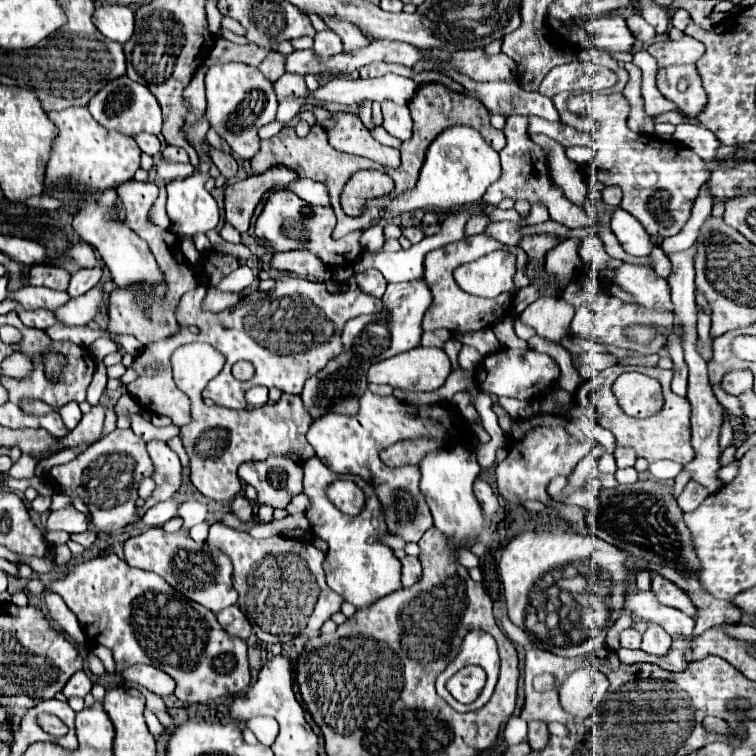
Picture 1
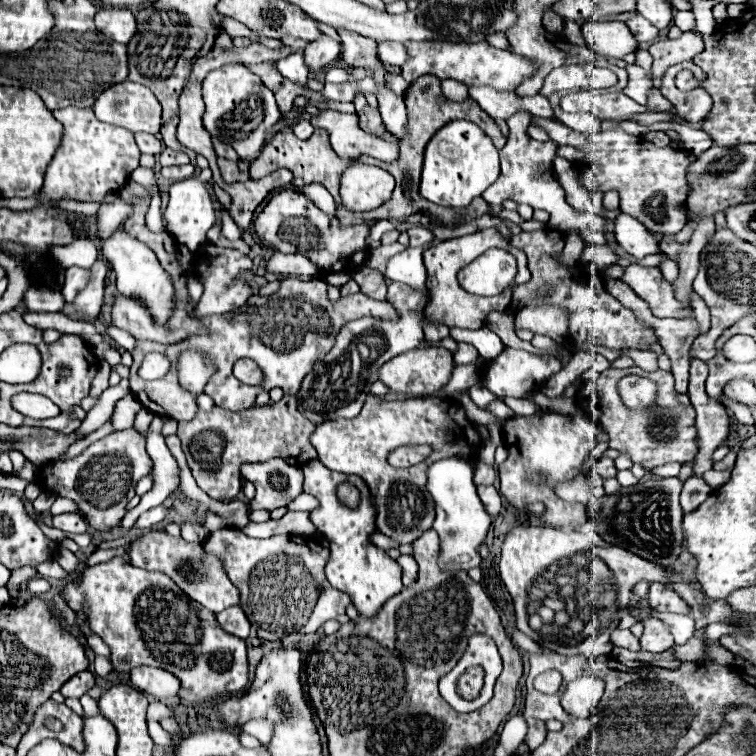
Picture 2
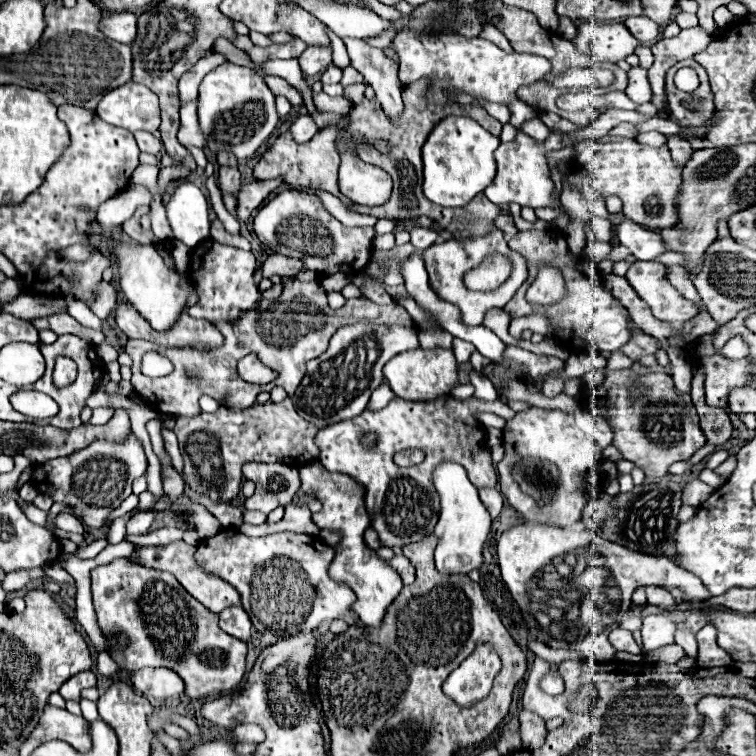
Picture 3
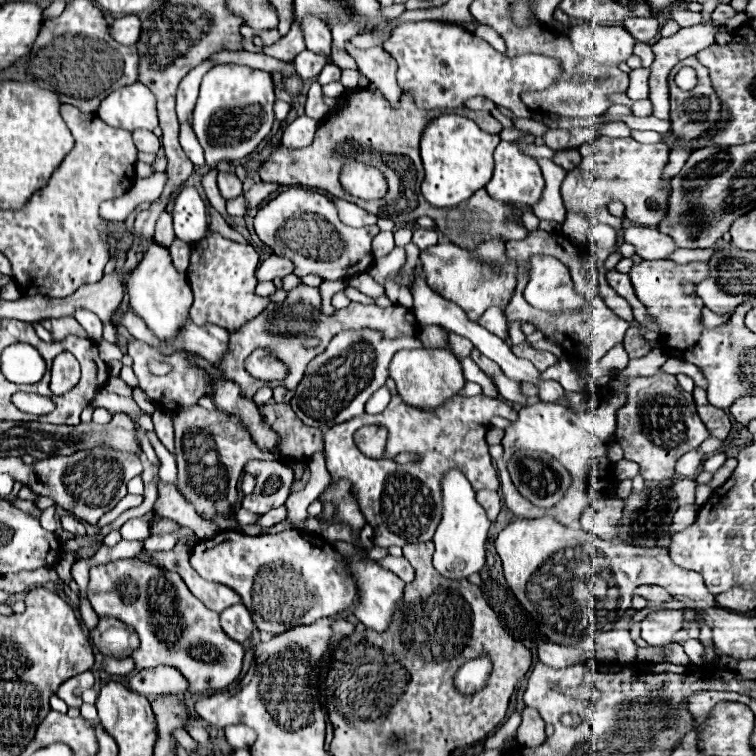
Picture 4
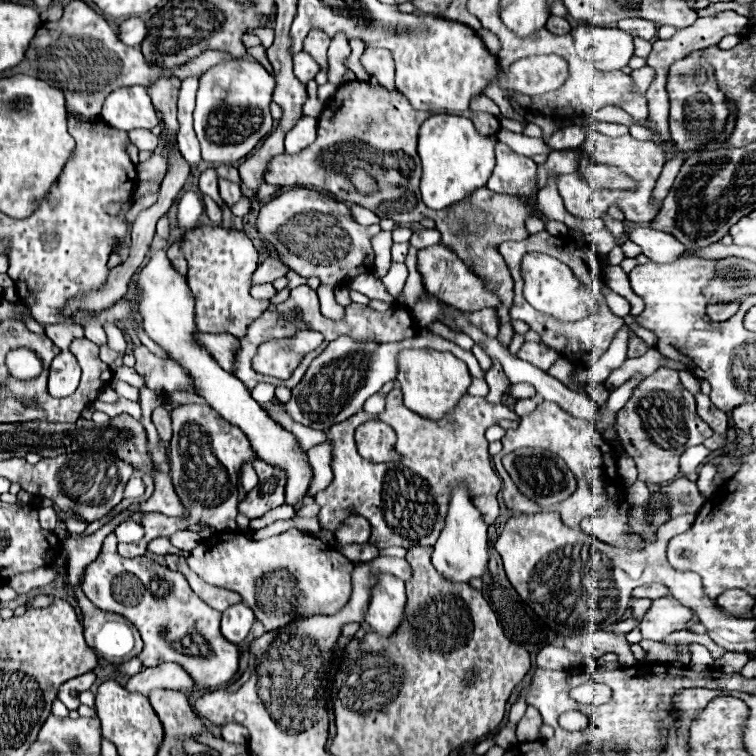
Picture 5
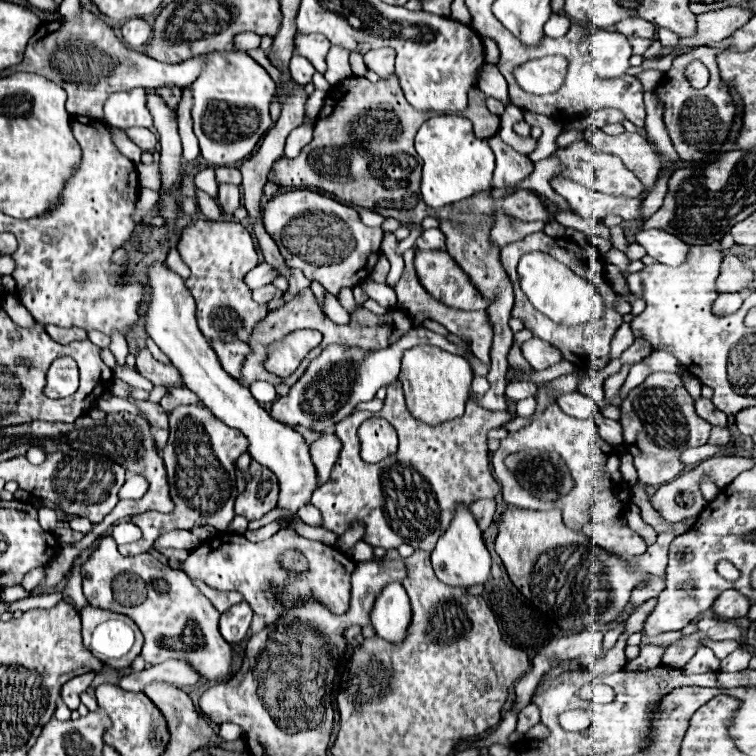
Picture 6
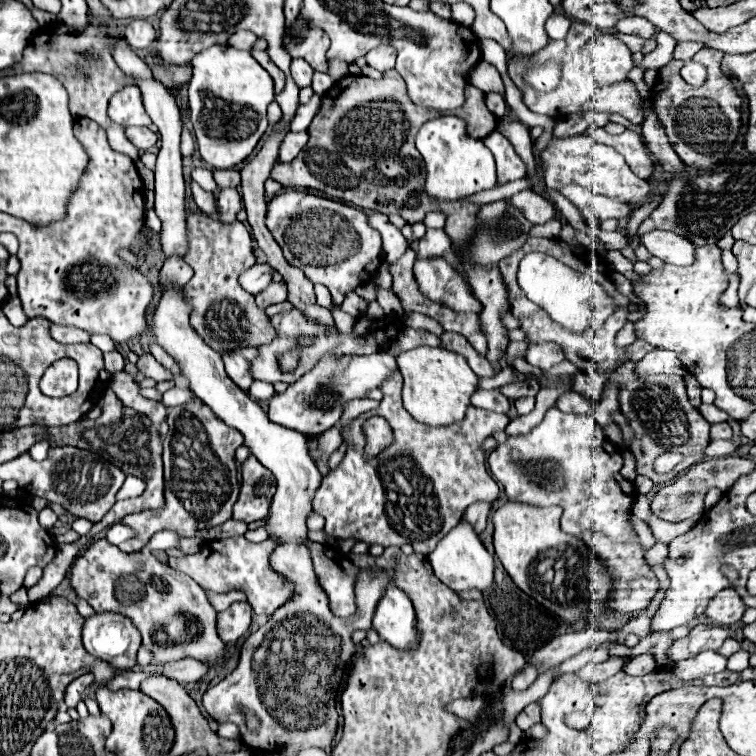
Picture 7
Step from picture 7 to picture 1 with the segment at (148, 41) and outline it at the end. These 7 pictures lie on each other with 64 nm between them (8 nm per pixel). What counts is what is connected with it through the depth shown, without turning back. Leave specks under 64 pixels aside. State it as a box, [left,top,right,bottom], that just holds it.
[92,6,134,42]

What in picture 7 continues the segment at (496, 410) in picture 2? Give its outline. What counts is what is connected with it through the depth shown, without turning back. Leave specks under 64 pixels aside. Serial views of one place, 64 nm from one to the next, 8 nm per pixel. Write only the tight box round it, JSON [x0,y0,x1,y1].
[314,370,510,554]

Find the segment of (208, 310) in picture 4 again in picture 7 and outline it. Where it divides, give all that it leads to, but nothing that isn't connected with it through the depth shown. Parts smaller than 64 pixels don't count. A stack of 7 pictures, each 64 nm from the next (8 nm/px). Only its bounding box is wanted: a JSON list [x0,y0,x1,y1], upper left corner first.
[184,214,276,354]

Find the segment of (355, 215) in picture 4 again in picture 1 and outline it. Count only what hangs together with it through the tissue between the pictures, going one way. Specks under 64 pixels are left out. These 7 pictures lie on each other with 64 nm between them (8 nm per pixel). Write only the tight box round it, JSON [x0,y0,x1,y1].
[288,180,330,206]

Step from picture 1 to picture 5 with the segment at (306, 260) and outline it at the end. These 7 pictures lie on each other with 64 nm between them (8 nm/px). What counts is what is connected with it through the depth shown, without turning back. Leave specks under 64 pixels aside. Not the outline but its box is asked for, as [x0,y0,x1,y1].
[252,258,288,284]

